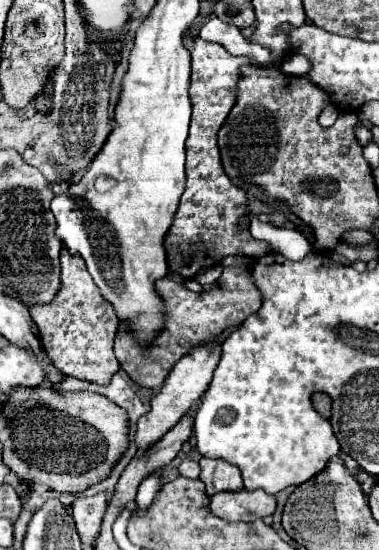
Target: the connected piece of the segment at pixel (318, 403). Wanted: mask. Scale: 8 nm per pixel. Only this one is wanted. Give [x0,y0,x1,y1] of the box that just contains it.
[311,392,331,418]

